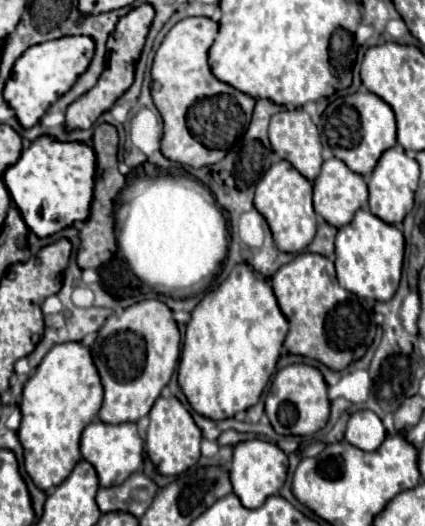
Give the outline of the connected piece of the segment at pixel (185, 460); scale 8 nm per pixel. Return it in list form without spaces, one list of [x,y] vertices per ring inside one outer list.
[[[160,396],[154,402],[148,418],[150,418],[150,426],[146,430],[146,452],[156,472],[162,476],[178,476],[188,468],[192,468],[200,458],[202,434],[194,424],[190,412],[182,406],[182,402],[176,400],[174,396],[168,396],[168,398]]]

